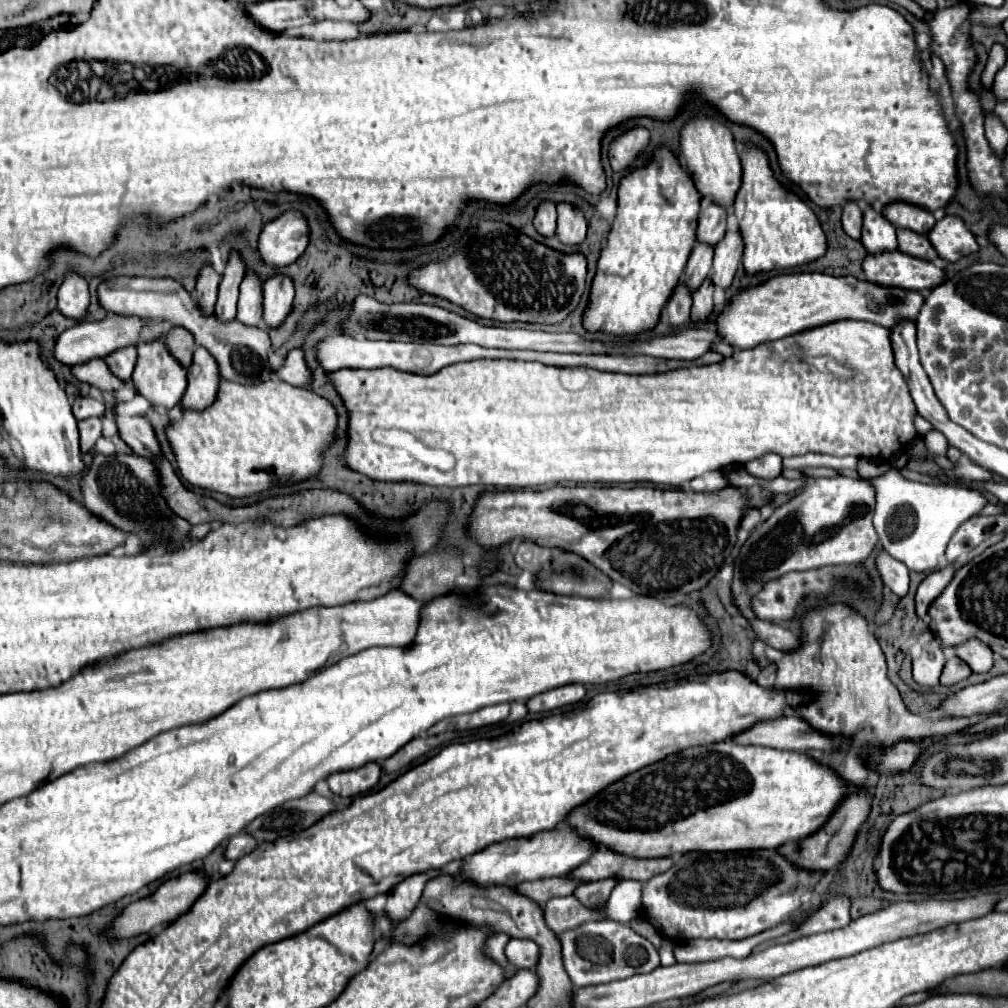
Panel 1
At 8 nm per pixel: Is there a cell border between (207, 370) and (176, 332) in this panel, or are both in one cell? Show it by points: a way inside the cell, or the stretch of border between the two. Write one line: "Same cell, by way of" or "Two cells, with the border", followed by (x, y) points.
Two cells, with the border (187, 369), (191, 365), (193, 354), (195, 353), (196, 347), (198, 347), (198, 345)

